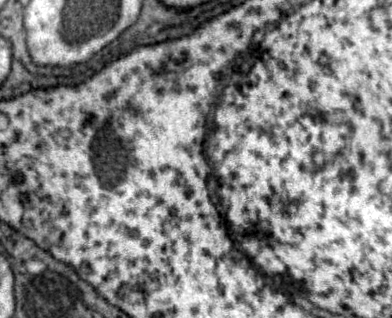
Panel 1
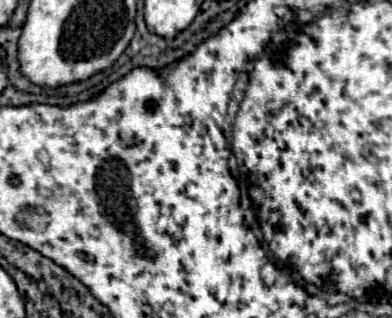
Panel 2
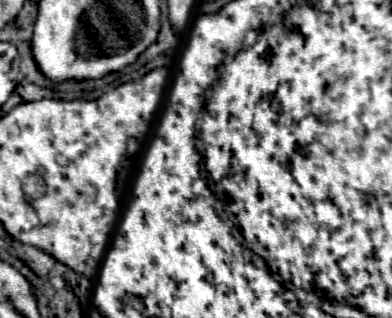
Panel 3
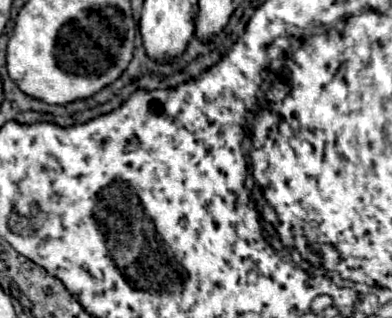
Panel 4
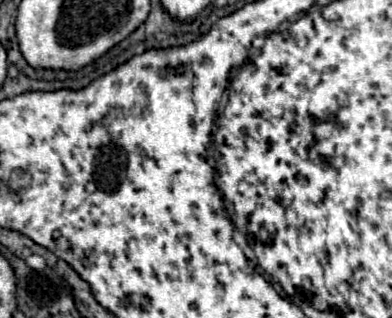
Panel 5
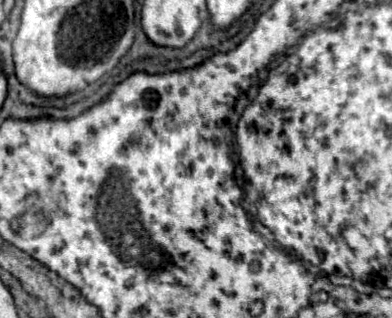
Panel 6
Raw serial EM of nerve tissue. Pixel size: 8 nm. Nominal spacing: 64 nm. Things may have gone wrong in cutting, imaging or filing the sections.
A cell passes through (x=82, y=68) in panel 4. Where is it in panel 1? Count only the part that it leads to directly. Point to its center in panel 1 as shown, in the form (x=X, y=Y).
(x=79, y=5)

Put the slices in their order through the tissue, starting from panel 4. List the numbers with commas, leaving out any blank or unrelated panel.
4, 6, 2, 3, 5, 1

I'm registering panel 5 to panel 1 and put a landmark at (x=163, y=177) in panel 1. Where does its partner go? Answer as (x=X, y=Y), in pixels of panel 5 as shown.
(x=160, y=174)

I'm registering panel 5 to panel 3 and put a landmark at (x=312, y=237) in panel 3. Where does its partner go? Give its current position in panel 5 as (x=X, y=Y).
(x=325, y=243)

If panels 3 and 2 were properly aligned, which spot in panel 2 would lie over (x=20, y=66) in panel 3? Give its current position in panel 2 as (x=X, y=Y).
(x=10, y=63)

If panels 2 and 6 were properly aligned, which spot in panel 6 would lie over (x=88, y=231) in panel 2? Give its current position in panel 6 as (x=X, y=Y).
(x=85, y=235)

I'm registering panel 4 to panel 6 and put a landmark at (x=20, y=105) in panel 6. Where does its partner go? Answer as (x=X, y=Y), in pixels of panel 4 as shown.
(x=18, y=101)

